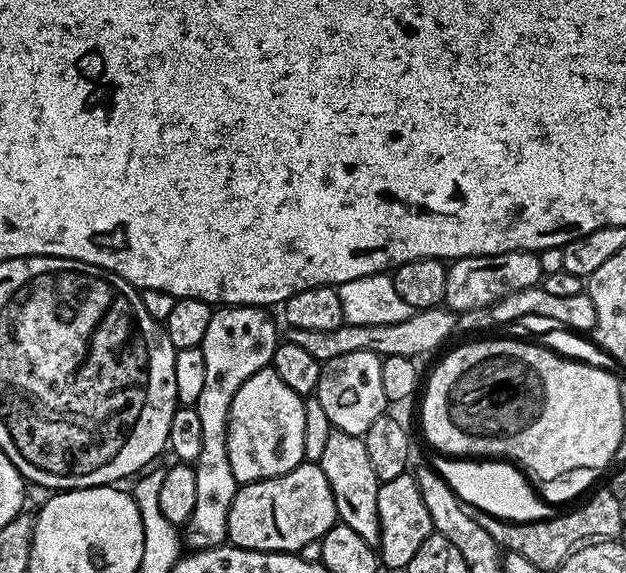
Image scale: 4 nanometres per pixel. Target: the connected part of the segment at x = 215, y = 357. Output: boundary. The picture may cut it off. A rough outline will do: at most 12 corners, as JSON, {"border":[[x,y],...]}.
{"border":[[223,305],[201,344],[191,551],[227,538],[231,402],[275,358],[262,307]]}

